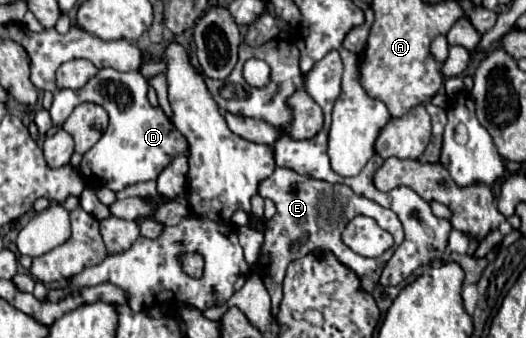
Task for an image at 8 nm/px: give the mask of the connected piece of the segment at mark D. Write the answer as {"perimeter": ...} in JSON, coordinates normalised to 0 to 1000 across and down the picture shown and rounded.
{"perimeter":[[[190,204],[160,263],[114,263],[103,275],[103,299],[95,317],[95,346],[103,370],[118,370],[137,322],[152,305],[183,305],[205,328],[207,367],[188,417],[158,459],[152,512],[179,553],[205,553],[213,565],[232,565],[243,547],[297,530],[308,500],[335,464],[350,453],[357,423],[346,393],[319,358],[304,317],[289,317],[278,293],[281,234],[266,210],[221,210],[221,204]]]}

